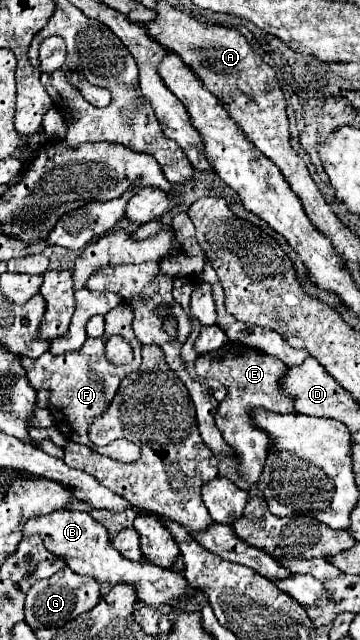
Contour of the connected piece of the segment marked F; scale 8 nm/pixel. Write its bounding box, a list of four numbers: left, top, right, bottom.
[21,304,143,463]

